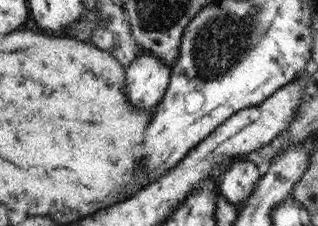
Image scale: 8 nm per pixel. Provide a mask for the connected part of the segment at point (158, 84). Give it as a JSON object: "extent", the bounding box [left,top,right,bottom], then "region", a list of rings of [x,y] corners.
{"extent":[124,51,170,109],"region":[[[138,51],[137,57],[124,69],[125,97],[133,109],[153,109],[166,93],[170,69],[149,51]]]}

